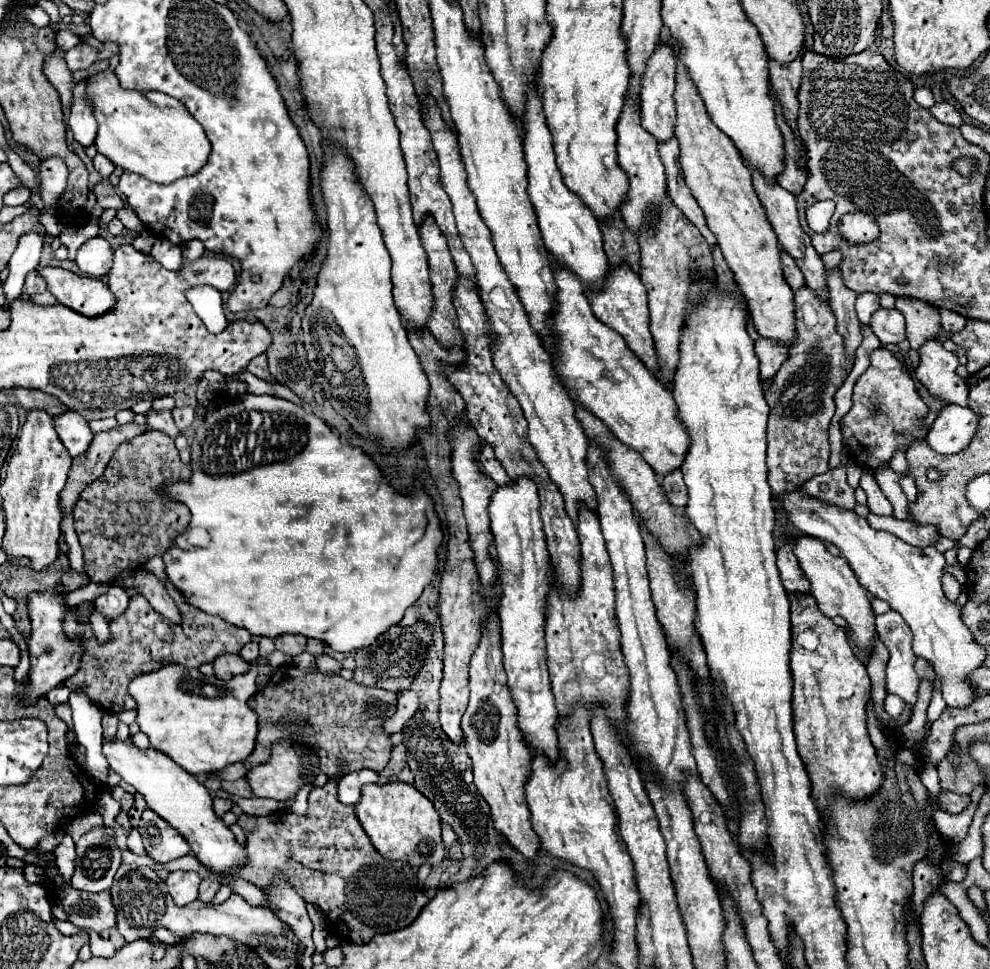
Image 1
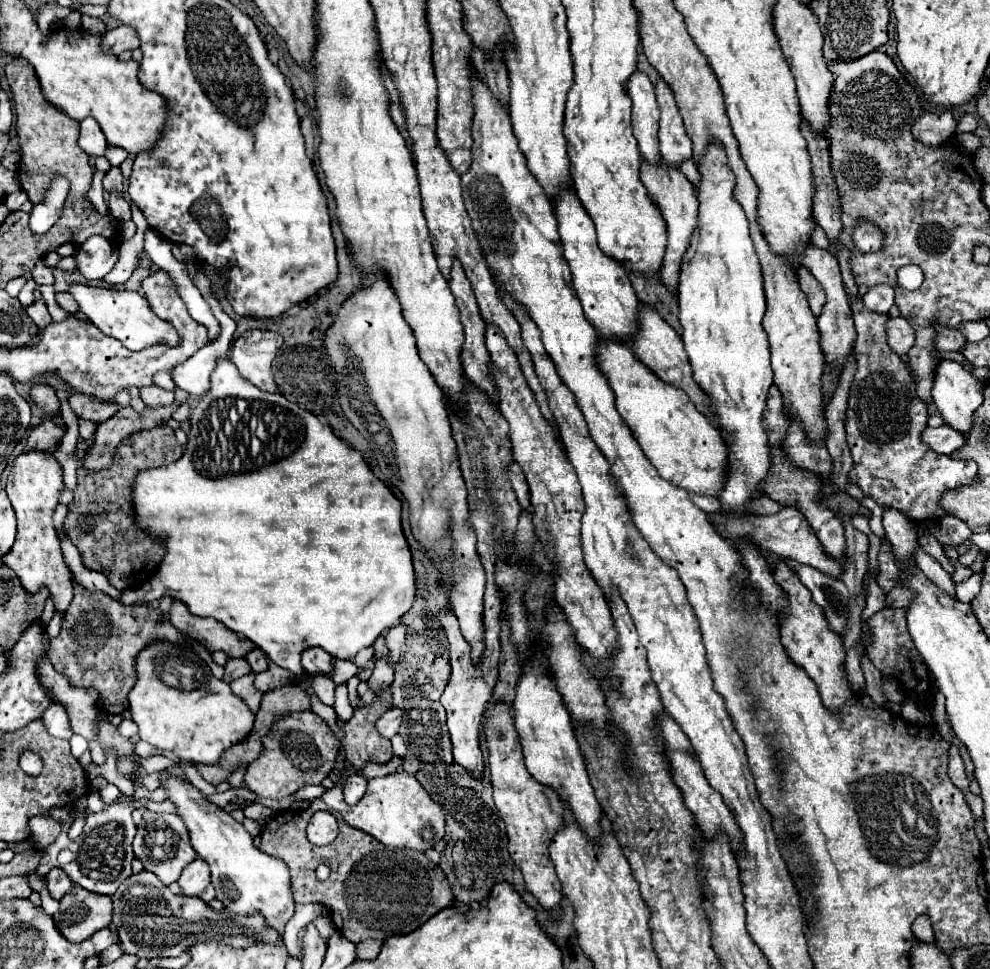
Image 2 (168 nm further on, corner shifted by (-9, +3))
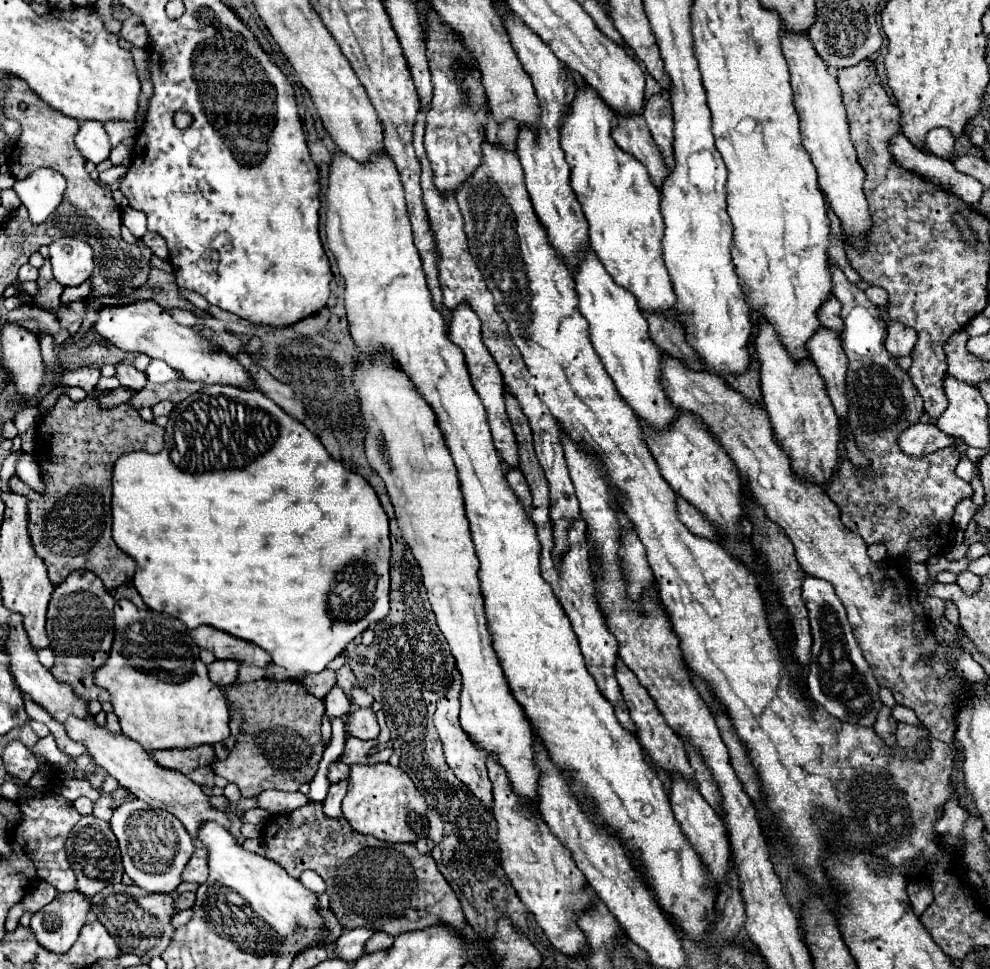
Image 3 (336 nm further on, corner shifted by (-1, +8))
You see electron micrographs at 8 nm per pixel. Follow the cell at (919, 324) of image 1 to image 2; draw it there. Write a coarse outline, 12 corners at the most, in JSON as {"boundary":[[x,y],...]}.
{"boundary":[[938,329],[936,349],[964,351],[966,339],[958,329]]}

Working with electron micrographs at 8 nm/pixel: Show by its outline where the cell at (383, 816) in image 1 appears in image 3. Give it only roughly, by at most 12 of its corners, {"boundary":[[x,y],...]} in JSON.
{"boundary":[[350,768],[342,814],[386,842],[428,836],[428,804],[402,768]]}

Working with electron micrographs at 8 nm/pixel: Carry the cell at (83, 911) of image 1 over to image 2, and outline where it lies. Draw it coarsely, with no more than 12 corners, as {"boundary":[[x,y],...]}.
{"boundary":[[76,885],[52,919],[80,943],[112,921],[112,899]]}

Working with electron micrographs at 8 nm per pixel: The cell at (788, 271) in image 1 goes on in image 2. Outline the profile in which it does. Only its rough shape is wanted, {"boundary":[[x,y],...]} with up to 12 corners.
{"boundary":[[804,267],[798,269],[804,291],[814,317],[822,313],[824,287]]}

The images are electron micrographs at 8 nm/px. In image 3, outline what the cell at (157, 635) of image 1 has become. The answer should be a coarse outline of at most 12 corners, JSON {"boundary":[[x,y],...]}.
{"boundary":[[84,570],[48,606],[52,676],[84,700],[108,660],[114,596]]}

